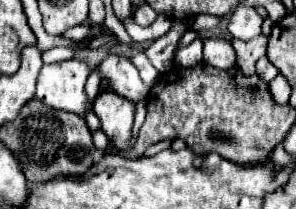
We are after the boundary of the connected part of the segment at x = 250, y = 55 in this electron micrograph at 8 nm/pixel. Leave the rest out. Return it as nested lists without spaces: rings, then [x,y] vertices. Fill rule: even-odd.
[[[261,34],[253,40],[233,40],[233,48],[237,52],[237,66],[243,74],[255,74],[255,62],[267,56],[267,36]]]

